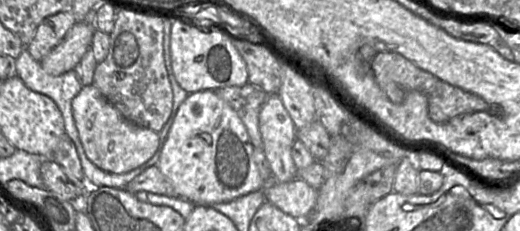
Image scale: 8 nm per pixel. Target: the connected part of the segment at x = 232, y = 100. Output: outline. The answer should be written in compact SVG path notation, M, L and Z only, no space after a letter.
M249 82L244 86L220 88L215 90L215 93L239 116L247 130L252 145L254 147L262 147L259 113L268 94Z

